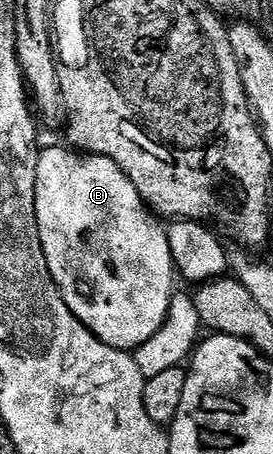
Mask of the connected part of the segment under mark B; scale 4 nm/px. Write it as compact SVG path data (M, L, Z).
M49 148L46 152L44 149L37 157L35 210L51 278L61 287L71 314L83 326L90 328L107 346L136 350L163 326L169 303L173 301L175 269L166 225L150 211L139 190L135 190L115 162L105 156L78 154L65 148Z

